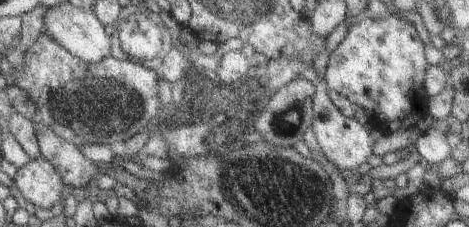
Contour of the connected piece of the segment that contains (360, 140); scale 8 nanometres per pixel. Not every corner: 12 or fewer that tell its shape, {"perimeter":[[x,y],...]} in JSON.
{"perimeter":[[315,57],[312,131],[340,170],[356,171],[373,139],[332,103],[323,77],[328,59]]}

